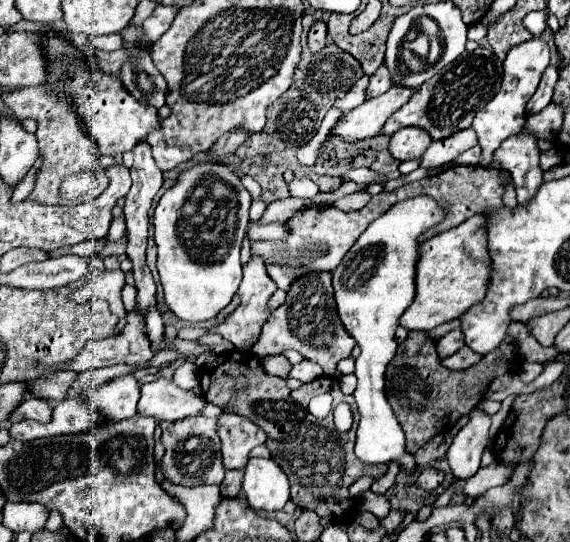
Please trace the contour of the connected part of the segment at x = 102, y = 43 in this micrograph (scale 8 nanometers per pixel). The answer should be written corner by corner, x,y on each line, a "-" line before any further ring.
118,33
118,35
94,37
94,39
92,39
92,43
94,43
94,47
98,47
98,49
106,49
106,51
114,51
114,49
120,49
120,47
124,45
124,41
122,41
122,35
120,35
120,33

